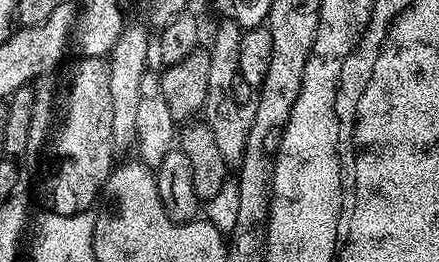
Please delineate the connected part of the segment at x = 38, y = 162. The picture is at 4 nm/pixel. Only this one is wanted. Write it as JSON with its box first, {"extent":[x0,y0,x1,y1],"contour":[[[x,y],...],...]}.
{"extent":[24,57,115,217],"contour":[[[77,57],[52,79],[42,80],[36,86],[31,135],[27,135],[24,156],[29,157],[33,185],[45,200],[44,208],[48,212],[70,217],[86,212],[96,197],[98,200],[106,179],[115,169],[111,139],[111,79],[108,64],[102,58]]]}

